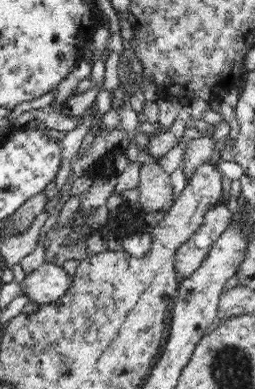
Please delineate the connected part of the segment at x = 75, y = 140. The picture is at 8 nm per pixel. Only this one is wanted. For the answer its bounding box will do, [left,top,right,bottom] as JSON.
[55,100,97,191]

